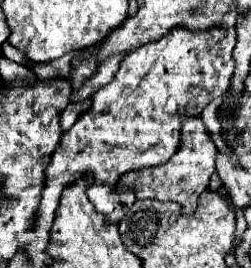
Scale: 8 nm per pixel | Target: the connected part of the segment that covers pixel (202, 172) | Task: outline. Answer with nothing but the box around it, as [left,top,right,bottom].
[118,115,218,215]

